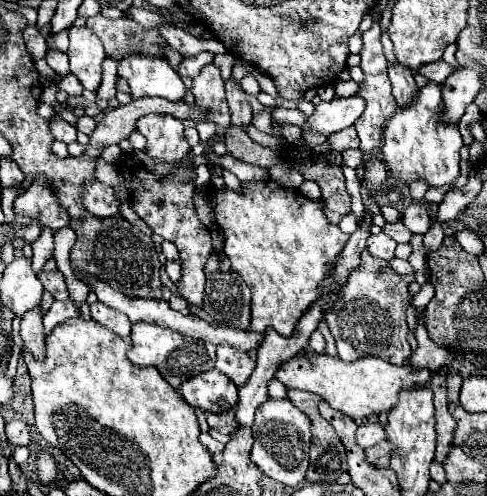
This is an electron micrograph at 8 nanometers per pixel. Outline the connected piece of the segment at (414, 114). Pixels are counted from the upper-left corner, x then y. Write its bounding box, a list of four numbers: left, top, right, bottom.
[380,81,462,187]

